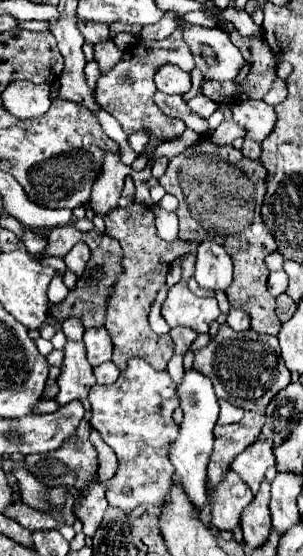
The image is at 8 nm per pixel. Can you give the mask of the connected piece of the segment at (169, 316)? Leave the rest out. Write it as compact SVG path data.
M178 282L168 290L168 298L162 304L162 316L170 328L186 326L196 334L208 334L210 324L220 316L220 308L216 298L198 298L184 282Z

